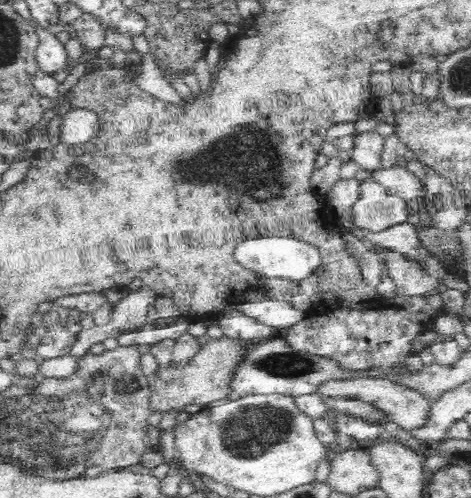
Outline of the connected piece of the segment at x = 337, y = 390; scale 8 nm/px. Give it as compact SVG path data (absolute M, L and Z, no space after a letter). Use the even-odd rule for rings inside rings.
M364 375L360 377L333 378L319 382L315 392L323 399L342 397L370 403L390 415L392 422L406 430L421 427L430 412L429 400L424 398L420 392L385 378L366 377Z

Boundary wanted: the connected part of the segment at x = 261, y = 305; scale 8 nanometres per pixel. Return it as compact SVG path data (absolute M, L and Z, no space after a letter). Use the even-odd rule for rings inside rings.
M262 299L260 302L240 303L236 310L248 318L257 320L260 324L280 331L294 326L306 314L306 311L295 309L288 301L268 299Z

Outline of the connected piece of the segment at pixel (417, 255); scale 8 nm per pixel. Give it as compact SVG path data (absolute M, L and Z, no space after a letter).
M408 221L382 232L372 232L371 230L357 228L354 225L350 226L348 230L352 236L376 242L386 248L400 252L400 254L405 254L419 263L420 260L424 260L429 255L422 239L418 237L418 226L408 223Z

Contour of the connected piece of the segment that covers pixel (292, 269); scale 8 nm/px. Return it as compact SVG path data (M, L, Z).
M262 237L239 242L235 248L235 257L243 270L292 282L311 278L321 265L321 254L315 246L290 237Z

